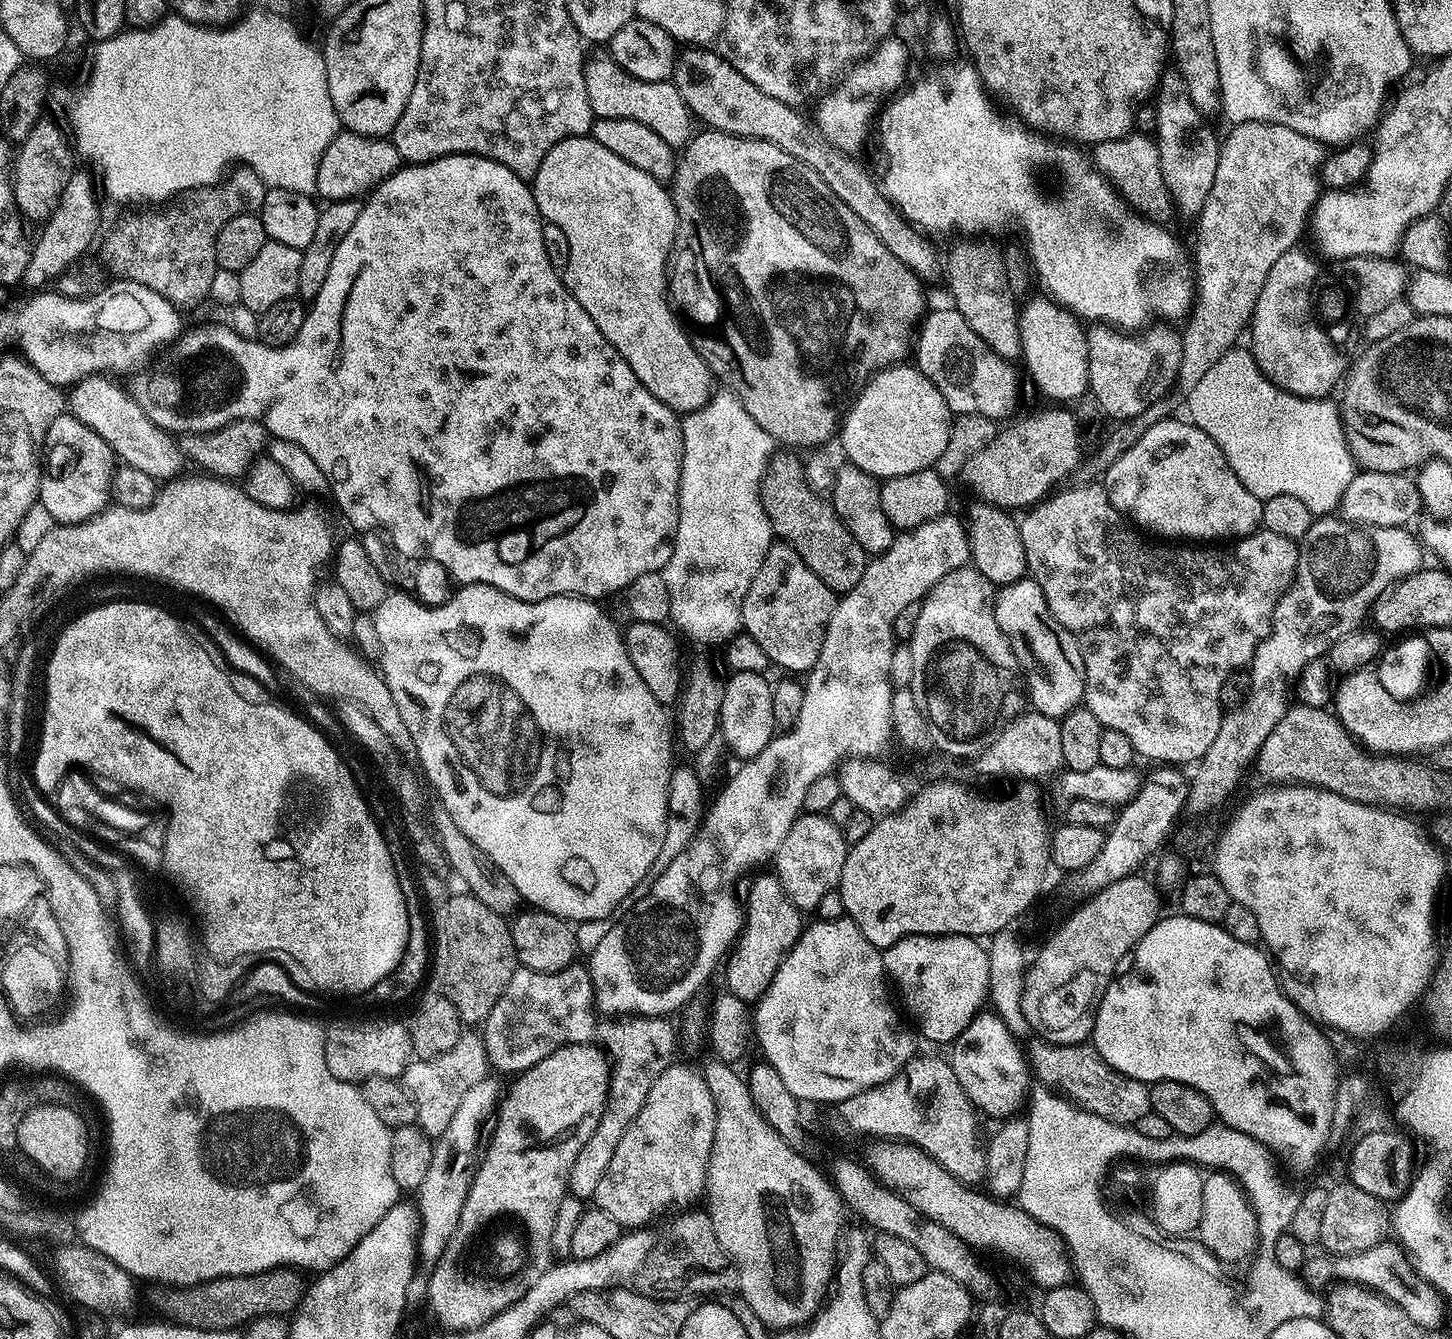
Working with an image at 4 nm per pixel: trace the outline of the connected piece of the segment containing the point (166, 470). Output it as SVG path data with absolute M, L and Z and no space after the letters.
M97 374L71 385L66 396L66 404L71 415L77 416L82 423L90 426L90 430L94 430L94 434L98 434L98 438L102 438L112 447L113 453L119 459L121 456L122 459L120 460L125 465L142 470L143 473L152 476L157 482L167 482L173 479L181 471L181 469L179 470L180 460L182 461L181 447L176 442L172 442L173 437L169 433L159 428L154 422L150 422L150 418L144 413L142 406L138 406L135 395L128 393L127 396L112 380L115 379L104 374Z

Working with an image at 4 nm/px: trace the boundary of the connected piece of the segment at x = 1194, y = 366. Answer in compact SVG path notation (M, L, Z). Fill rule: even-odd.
M1242 122L1241 124L1232 124L1229 127L1228 137L1223 137L1220 140L1220 153L1218 154L1218 171L1214 174L1214 186L1210 186L1210 194L1206 198L1206 206L1202 206L1200 215L1195 221L1196 224L1196 252L1194 248L1194 284L1198 289L1198 295L1195 297L1194 303L1190 309L1190 315L1187 317L1188 325L1185 326L1184 332L1182 331L1182 339L1184 345L1182 346L1182 362L1180 363L1180 378L1178 381L1178 392L1180 388L1181 397L1187 398L1189 394L1194 390L1194 386L1198 386L1198 382L1202 382L1202 377L1206 375L1206 370L1210 370L1210 366L1214 366L1214 362L1218 362L1218 358L1222 358L1222 354L1226 354L1230 349L1237 347L1240 335L1245 335L1246 329L1252 323L1252 315L1254 314L1254 306L1258 302L1258 294L1262 294L1262 286L1266 286L1266 277L1270 275L1270 270L1274 267L1274 262L1278 262L1278 258L1282 258L1282 254L1286 254L1286 250L1297 247L1301 243L1300 235L1304 232L1304 227L1309 227L1310 217L1313 215L1316 202L1322 195L1322 176L1321 169L1323 169L1324 162L1326 159L1326 148L1325 145L1319 144L1314 138L1310 138L1306 134L1298 134L1298 130L1290 130L1290 126L1278 126L1274 122Z

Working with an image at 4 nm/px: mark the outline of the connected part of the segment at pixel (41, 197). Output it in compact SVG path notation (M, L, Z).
M41 118L34 130L30 130L30 138L26 138L15 149L14 159L10 164L10 183L12 196L16 199L16 211L25 221L47 221L62 198L62 190L68 177L74 172L74 154L69 141L65 140L56 125L47 124L47 119Z

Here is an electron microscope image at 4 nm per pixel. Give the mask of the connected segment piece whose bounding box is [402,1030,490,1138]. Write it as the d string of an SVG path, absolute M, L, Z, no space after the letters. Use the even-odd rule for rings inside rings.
M476 1030L461 1031L454 1047L446 1050L446 1054L438 1054L438 1058L413 1059L403 1074L402 1083L418 1106L416 1124L430 1137L446 1134L446 1128L450 1126L462 1098L466 1098L472 1086L478 1086L478 1082L489 1079L489 1076L490 1065L484 1037Z

